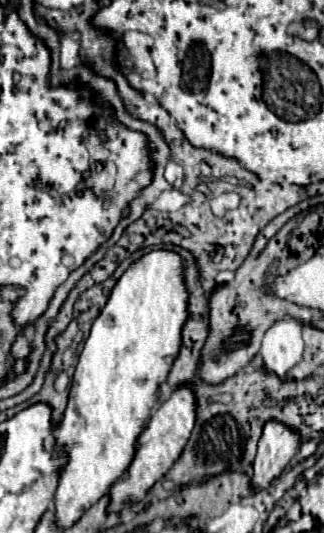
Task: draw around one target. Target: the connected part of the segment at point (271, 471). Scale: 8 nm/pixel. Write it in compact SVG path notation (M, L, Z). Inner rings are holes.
M267 422L253 462L253 492L265 490L287 468L299 448L299 434L279 422Z

